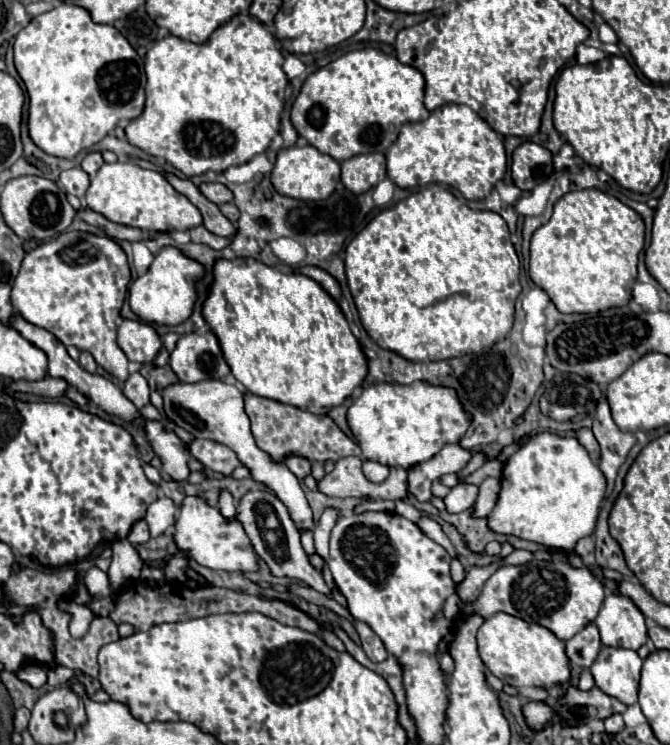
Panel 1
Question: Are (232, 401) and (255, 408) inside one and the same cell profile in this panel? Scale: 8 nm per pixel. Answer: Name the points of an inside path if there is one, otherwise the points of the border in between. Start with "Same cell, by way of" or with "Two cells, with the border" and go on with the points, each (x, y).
Two cells, with the border (243, 394), (244, 409), (249, 417), (257, 446), (270, 455), (276, 463), (285, 464)

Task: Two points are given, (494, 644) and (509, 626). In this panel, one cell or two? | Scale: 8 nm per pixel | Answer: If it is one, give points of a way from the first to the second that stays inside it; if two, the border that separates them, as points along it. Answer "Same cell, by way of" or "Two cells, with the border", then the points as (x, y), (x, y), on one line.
Same cell, by way of (497, 634)

